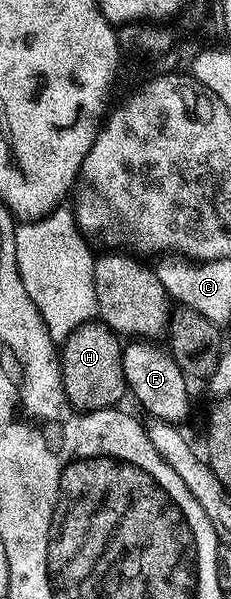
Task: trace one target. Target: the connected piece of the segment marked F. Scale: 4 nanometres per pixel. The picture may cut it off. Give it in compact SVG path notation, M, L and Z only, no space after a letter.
M129 341L121 348L121 365L123 367L123 377L125 386L130 396L137 398L137 403L149 415L154 415L154 420L162 423L180 424L181 419L189 415L189 387L187 376L179 369L179 365L173 360L172 355L164 346L156 347L153 341Z

